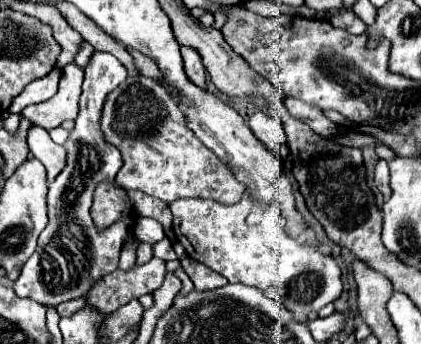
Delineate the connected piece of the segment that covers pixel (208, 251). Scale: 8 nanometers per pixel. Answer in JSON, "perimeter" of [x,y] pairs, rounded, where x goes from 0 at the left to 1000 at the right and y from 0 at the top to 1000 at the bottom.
{"perimeter":[[[582,544],[580,567],[565,590],[556,596],[527,596],[518,584],[499,578],[423,578],[409,584],[404,596],[409,631],[413,631],[413,677],[428,706],[442,689],[456,712],[456,735],[470,765],[485,765],[499,776],[508,794],[523,794],[527,805],[542,811],[542,823],[580,823],[594,834],[618,840],[632,863],[646,863],[665,881],[679,887],[713,933],[727,927],[736,904],[760,904],[770,887],[798,875],[812,852],[812,782],[793,741],[765,735],[765,724],[739,718],[708,695],[705,680],[715,674],[677,666],[677,640],[665,613],[656,608],[632,608],[632,602],[608,602],[599,561]]]}

